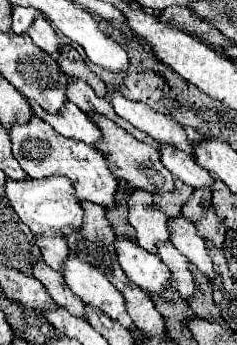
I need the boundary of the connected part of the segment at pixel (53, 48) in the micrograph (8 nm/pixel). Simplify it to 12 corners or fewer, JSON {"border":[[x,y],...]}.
{"border":[[37,17],[29,37],[51,57],[59,57],[61,43],[47,19]]}

